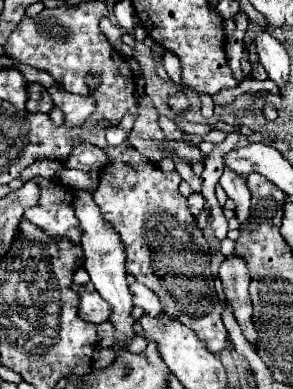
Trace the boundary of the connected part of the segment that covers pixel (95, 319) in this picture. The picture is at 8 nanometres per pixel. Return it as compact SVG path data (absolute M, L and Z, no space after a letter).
M84 292L80 296L78 312L80 312L80 318L84 322L92 322L92 324L102 324L110 316L108 302L100 294L96 294L96 292Z

